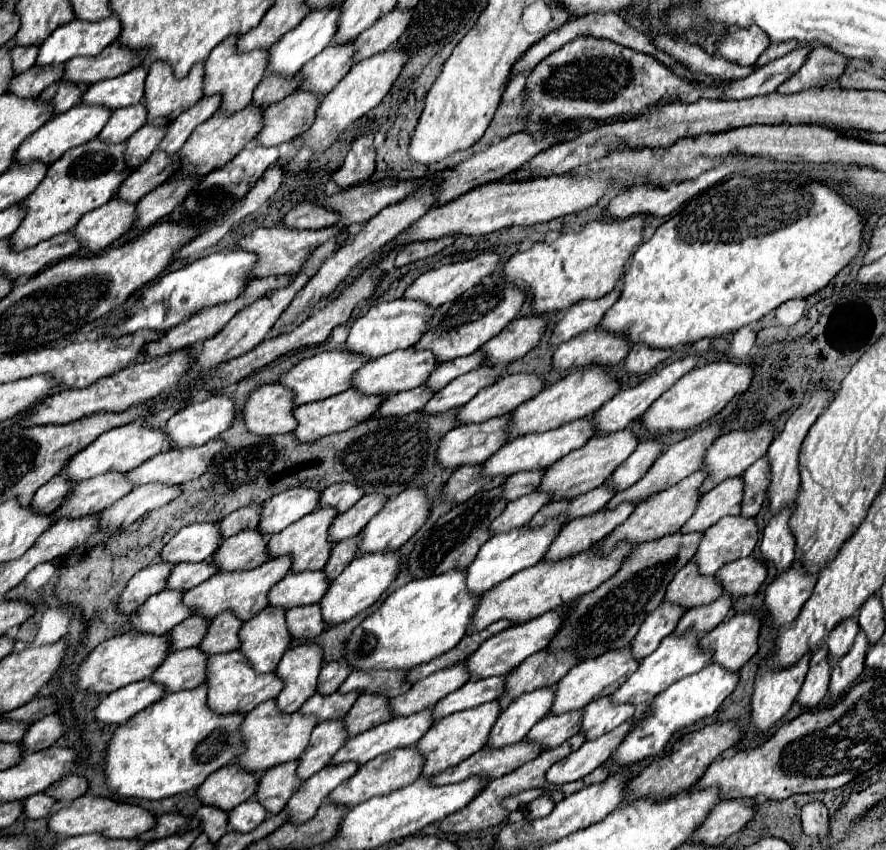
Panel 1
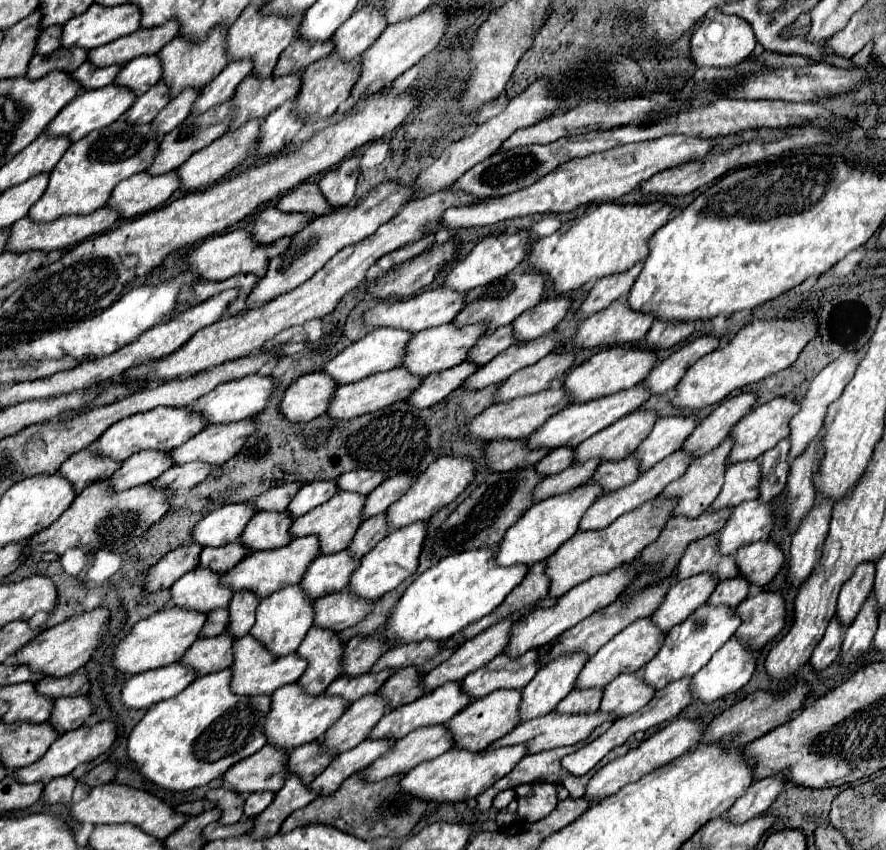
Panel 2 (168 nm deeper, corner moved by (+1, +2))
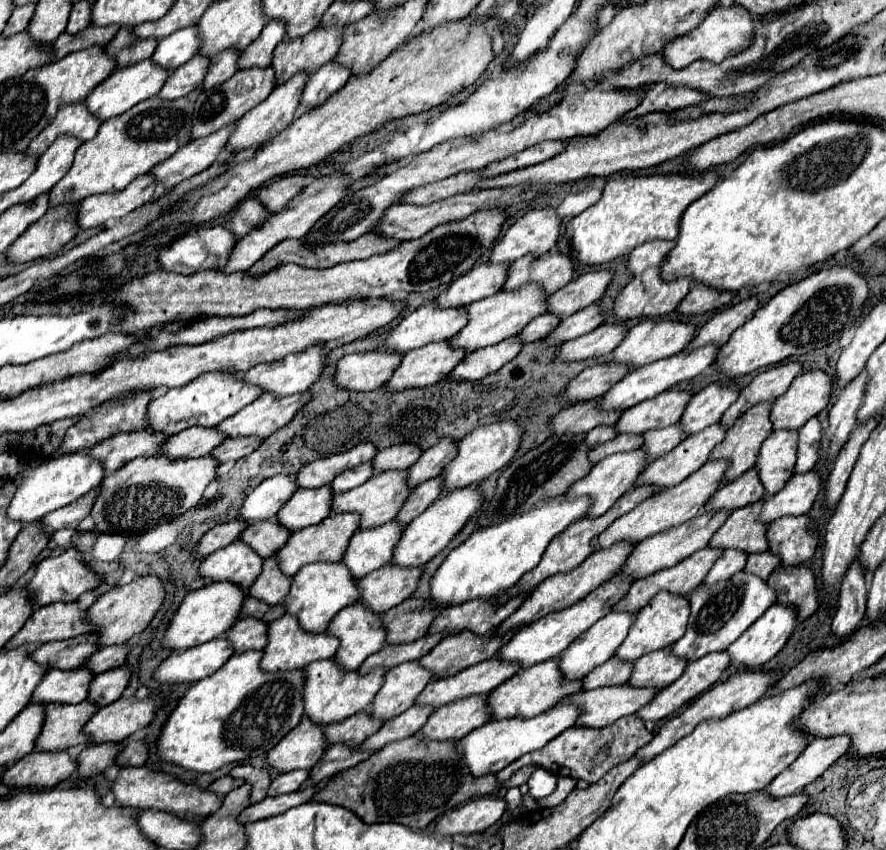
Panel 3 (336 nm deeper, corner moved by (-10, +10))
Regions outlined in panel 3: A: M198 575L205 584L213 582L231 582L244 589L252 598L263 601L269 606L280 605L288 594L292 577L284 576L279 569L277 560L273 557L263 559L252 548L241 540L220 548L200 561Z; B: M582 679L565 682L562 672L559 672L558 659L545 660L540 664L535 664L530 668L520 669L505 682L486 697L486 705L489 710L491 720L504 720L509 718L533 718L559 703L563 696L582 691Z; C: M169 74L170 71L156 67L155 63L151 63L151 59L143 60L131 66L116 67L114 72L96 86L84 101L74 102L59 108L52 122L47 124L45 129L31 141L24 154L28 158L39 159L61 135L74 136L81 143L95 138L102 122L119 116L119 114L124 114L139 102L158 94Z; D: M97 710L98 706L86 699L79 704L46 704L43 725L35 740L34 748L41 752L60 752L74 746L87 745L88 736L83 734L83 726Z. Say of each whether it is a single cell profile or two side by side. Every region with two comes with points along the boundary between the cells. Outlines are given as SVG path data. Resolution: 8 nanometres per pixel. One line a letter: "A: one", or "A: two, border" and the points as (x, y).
A: two, border (264, 559), (260, 572), (247, 591)
B: one
C: two, border (84, 101), (86, 109), (101, 122)
D: one

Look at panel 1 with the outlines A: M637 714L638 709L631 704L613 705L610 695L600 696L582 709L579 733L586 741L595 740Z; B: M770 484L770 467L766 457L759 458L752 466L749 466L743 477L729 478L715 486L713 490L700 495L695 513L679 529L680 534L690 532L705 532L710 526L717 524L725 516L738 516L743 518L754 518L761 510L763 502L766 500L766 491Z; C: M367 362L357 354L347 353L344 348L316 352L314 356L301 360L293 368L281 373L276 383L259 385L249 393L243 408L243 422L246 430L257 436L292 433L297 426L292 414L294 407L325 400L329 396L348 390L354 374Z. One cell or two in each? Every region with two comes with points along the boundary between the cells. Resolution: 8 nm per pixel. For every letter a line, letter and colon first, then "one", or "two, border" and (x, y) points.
A: one
B: two, border (742, 477), (743, 487), (740, 514)
C: two, border (277, 382), (290, 392), (291, 403), (294, 406)

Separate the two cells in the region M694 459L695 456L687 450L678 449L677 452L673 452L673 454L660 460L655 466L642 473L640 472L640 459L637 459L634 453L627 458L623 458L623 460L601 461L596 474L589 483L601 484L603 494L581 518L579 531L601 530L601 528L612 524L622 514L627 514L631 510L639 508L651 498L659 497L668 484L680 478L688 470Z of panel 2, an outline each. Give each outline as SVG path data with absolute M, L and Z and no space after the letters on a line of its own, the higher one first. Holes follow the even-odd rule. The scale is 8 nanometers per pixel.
M678 449L677 452L673 452L667 458L660 460L655 466L649 468L647 471L639 474L638 479L634 480L631 484L626 484L623 488L617 488L615 492L603 493L592 507L588 508L585 512L581 522L579 523L579 531L593 531L601 530L609 524L612 524L622 514L627 514L635 508L642 506L644 502L651 498L659 497L659 495L666 489L668 484L674 482L680 478L686 470L688 470L690 463L693 462L695 456L687 450Z
M632 453L623 460L601 461L589 483L601 484L603 493L615 492L617 488L623 488L638 479L640 473L640 459Z

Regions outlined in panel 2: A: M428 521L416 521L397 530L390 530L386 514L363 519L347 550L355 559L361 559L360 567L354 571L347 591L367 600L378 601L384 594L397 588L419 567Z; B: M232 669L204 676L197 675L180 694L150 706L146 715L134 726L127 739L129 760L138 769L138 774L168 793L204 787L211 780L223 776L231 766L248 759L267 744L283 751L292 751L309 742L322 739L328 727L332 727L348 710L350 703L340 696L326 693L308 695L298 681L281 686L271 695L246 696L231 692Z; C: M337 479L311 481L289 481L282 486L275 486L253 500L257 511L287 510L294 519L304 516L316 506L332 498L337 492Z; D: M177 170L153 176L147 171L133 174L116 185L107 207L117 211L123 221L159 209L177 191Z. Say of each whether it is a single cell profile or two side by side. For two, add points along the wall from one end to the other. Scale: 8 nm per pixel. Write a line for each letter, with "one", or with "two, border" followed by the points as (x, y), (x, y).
A: two, border (391, 530), (376, 544), (361, 559)
B: two, border (271, 695), (270, 706), (264, 716), (263, 725), (267, 743)
C: two, border (304, 482), (288, 502), (286, 509)
D: one

